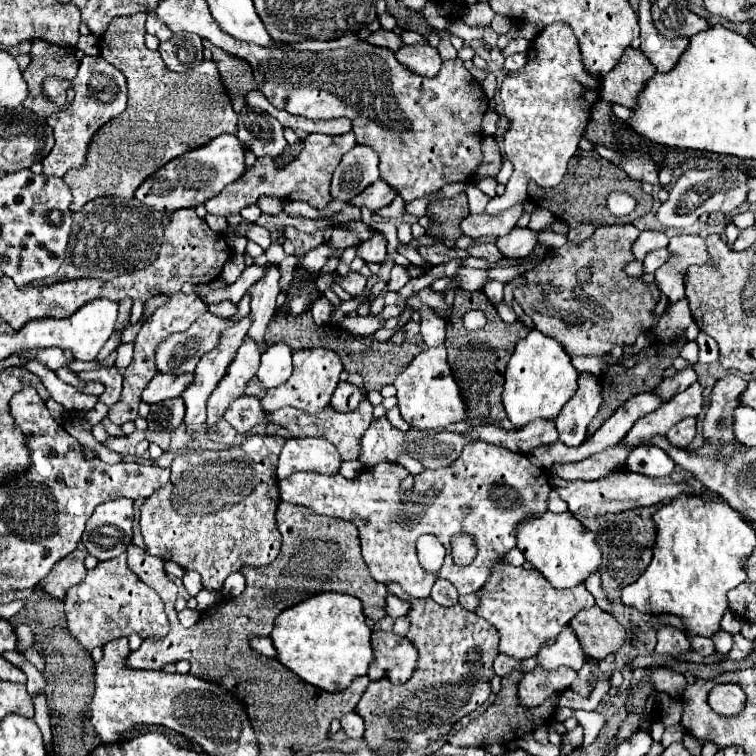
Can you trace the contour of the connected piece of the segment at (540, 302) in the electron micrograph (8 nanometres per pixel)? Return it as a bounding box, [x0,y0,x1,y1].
[513,224,657,356]

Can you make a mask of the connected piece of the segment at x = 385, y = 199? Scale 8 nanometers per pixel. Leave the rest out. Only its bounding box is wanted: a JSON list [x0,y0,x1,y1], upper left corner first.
[349,180,397,212]

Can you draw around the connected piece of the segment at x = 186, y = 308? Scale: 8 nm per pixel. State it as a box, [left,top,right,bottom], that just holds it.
[109,292,207,424]

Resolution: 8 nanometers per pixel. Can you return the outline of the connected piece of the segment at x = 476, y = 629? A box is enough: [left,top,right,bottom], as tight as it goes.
[357,598,499,750]

